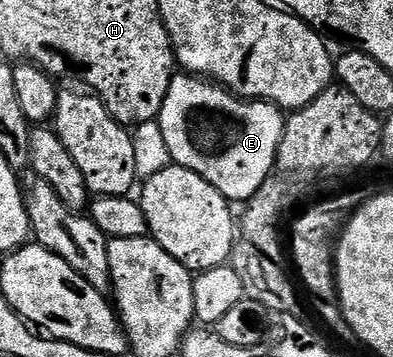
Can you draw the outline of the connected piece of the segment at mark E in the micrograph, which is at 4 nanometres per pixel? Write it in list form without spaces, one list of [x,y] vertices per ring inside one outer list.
[[[196,74],[174,75],[159,117],[170,161],[211,182],[230,202],[248,202],[274,175],[285,122],[276,104],[234,96],[229,89]]]

